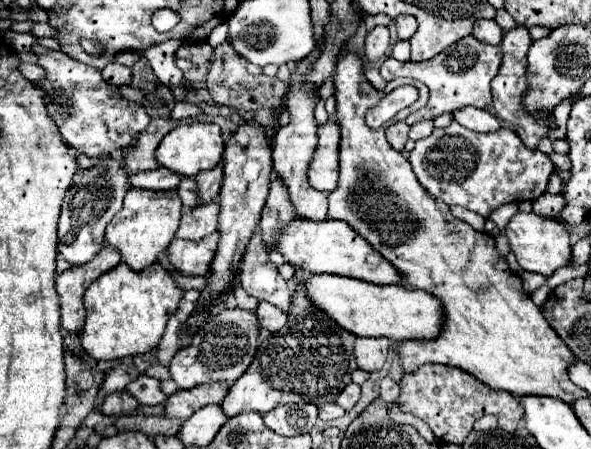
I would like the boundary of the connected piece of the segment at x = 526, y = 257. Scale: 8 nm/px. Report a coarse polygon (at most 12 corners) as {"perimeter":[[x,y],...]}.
{"perimeter":[[517,212],[505,236],[519,266],[553,274],[571,258],[565,222]]}

